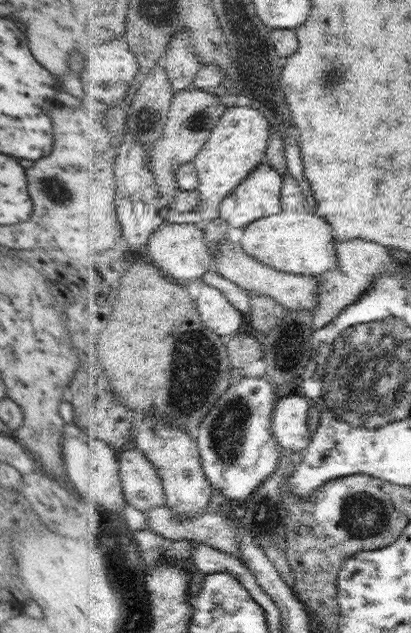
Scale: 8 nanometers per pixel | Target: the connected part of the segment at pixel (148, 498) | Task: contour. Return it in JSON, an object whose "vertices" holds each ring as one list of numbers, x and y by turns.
{"vertices":[[133,446,120,454,120,461,128,503,147,513,168,503,160,471,143,451]]}

